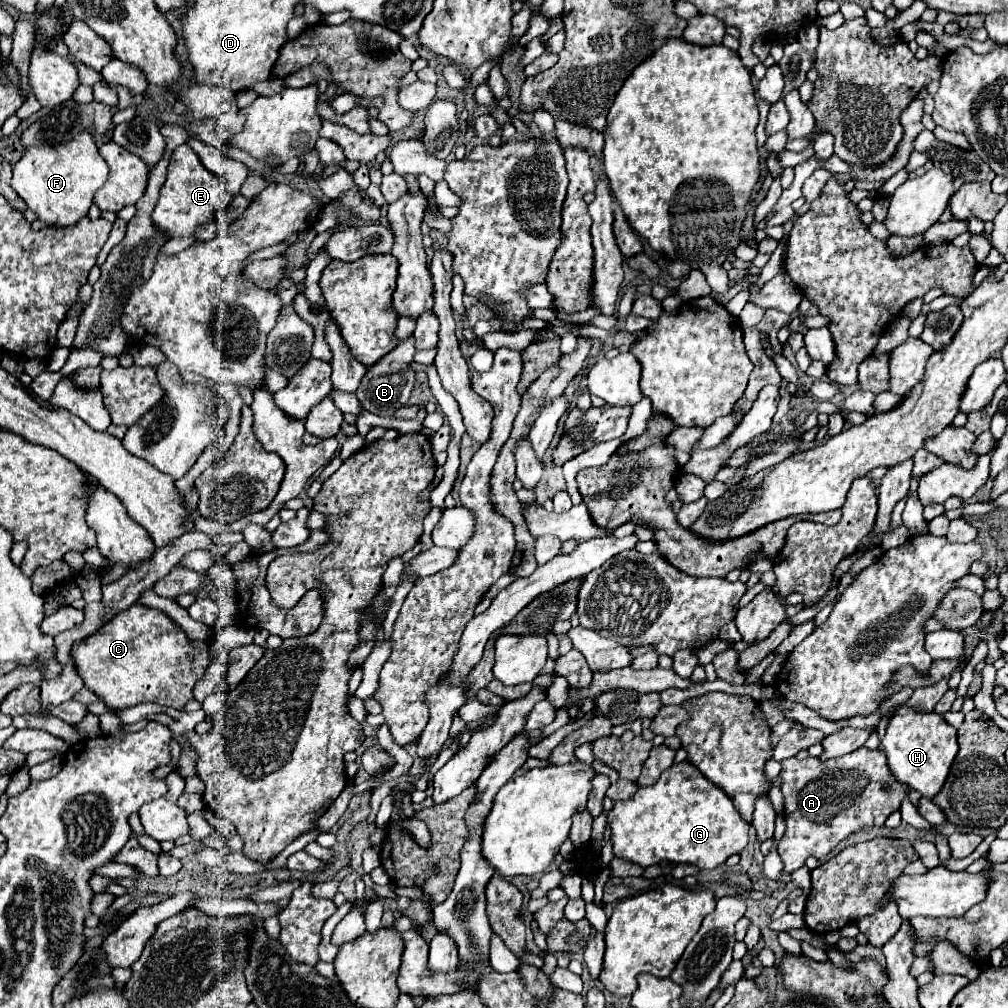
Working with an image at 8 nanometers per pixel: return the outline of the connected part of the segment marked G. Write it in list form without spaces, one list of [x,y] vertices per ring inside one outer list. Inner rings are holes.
[[[690,761],[674,763],[650,787],[638,787],[634,797],[616,801],[608,813],[614,855],[630,859],[640,867],[660,861],[690,863],[714,869],[748,843],[748,823],[732,805],[732,799],[714,787]]]

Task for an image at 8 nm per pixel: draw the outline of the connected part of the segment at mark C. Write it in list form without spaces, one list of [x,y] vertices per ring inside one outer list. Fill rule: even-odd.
[[[134,603],[130,609],[118,613],[118,617],[110,619],[102,631],[86,637],[84,641],[74,643],[72,661],[76,665],[78,675],[84,685],[94,691],[108,707],[112,709],[128,709],[138,703],[150,701],[174,709],[182,709],[192,699],[192,689],[196,681],[204,675],[210,665],[210,645],[206,643],[190,643],[184,631],[162,611]]]

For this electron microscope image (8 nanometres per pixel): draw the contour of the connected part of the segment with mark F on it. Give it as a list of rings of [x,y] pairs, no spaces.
[[[84,131],[70,139],[70,143],[58,147],[26,149],[22,159],[14,165],[12,189],[20,195],[20,199],[42,223],[60,229],[72,227],[80,219],[88,217],[88,211],[94,205],[94,193],[104,185],[106,177],[108,177],[106,161],[100,157],[90,131]]]

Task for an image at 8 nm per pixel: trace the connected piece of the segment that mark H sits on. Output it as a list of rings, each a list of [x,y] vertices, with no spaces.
[[[904,707],[892,715],[882,739],[882,747],[896,781],[908,785],[912,791],[918,791],[926,799],[934,799],[948,779],[952,761],[958,753],[958,739],[956,729],[950,727],[942,715]]]

